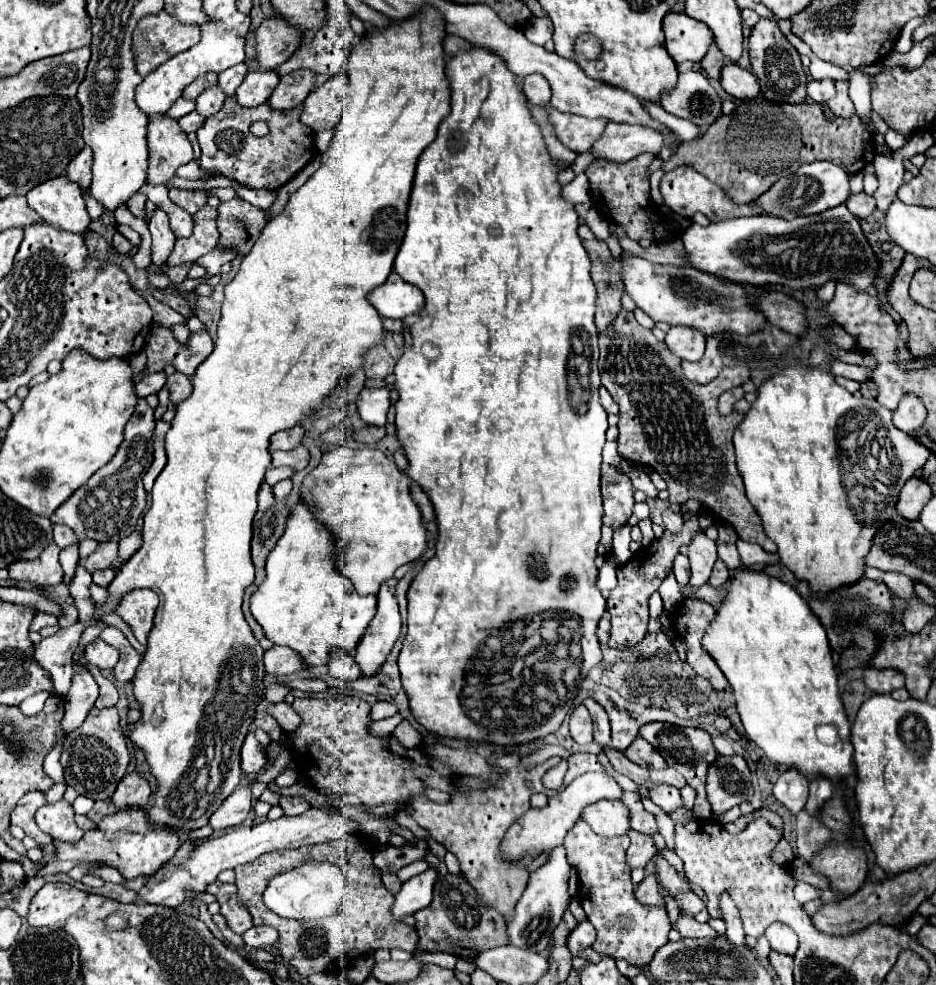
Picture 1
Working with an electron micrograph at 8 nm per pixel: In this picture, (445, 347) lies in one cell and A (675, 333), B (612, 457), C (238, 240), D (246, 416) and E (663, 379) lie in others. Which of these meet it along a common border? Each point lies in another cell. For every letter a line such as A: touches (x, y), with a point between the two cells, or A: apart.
A: apart
B: touches (601, 451)
C: apart
D: touches (418, 159)
E: touches (598, 359)

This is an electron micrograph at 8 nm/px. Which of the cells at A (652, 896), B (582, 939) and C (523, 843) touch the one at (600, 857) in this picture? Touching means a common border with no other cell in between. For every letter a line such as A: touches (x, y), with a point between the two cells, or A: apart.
A: touches (645, 904)
B: touches (594, 928)
C: touches (568, 831)

